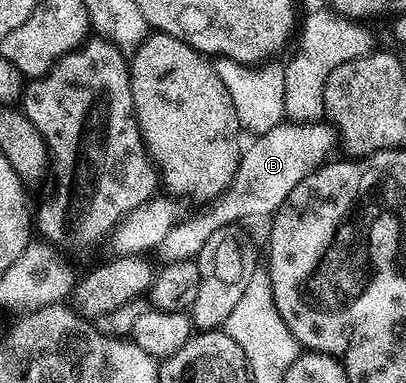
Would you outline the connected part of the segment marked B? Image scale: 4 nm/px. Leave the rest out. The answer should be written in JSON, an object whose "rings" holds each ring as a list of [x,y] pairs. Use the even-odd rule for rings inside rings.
{"rings":[[[286,119],[281,124],[272,127],[267,133],[255,136],[251,141],[247,149],[245,146],[241,150],[236,175],[230,180],[230,184],[211,200],[214,202],[207,209],[202,209],[199,213],[192,214],[191,217],[190,214],[183,216],[182,220],[172,227],[172,231],[168,231],[168,236],[159,243],[156,253],[157,256],[163,257],[163,262],[188,261],[197,258],[204,243],[208,243],[208,238],[215,231],[220,231],[220,227],[246,223],[242,221],[248,220],[249,217],[267,216],[266,218],[269,218],[277,213],[284,199],[292,195],[292,187],[296,187],[296,183],[300,183],[305,177],[315,173],[321,165],[327,164],[335,156],[334,148],[338,149],[340,145],[340,137],[335,127],[325,120],[291,121]]]}

